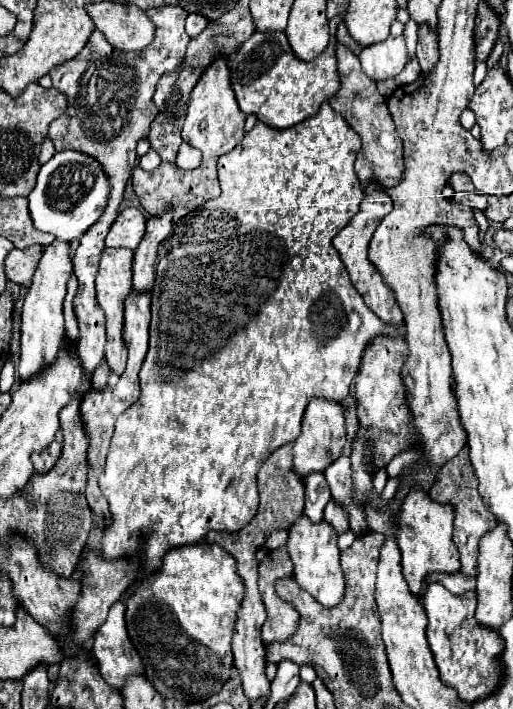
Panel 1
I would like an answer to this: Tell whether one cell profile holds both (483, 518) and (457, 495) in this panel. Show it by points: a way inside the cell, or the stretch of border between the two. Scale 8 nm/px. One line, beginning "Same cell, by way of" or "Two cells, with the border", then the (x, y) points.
Same cell, by way of (481, 509)

